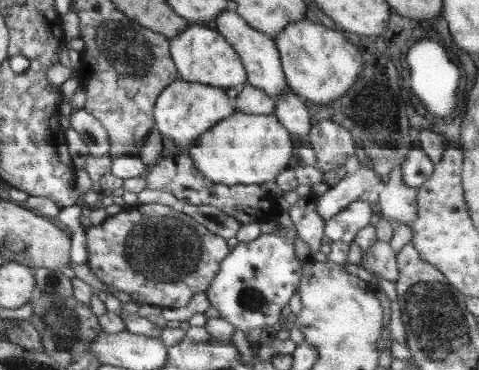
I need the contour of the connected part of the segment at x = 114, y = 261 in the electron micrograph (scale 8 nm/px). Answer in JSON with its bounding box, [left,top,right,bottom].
[85,203,230,309]

